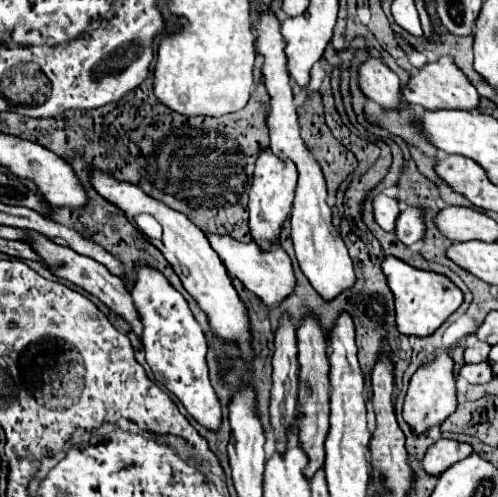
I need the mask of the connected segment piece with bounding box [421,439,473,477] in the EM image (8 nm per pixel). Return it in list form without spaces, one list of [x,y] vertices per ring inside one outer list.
[[[439,439],[437,443],[433,443],[427,449],[425,459],[423,459],[421,465],[429,475],[439,477],[451,465],[469,457],[471,453],[473,453],[473,447],[469,447],[467,443],[453,443],[453,439]]]

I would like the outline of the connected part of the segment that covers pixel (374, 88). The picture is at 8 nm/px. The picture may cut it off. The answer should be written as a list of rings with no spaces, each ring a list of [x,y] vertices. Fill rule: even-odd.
[[[369,57],[359,65],[359,89],[363,95],[385,109],[393,109],[401,99],[399,77],[375,57]]]

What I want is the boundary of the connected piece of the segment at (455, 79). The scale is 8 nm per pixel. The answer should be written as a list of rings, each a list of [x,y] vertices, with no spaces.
[[[441,57],[433,63],[427,63],[419,69],[419,73],[411,75],[409,83],[403,87],[403,97],[411,105],[421,105],[423,109],[437,111],[437,109],[465,109],[473,111],[479,105],[477,89],[465,79],[463,71],[457,71],[457,65],[449,57]]]

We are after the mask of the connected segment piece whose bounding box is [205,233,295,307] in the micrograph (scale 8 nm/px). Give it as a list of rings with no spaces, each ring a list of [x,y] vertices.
[[[205,233],[205,237],[209,239],[213,251],[219,255],[221,263],[227,269],[227,275],[231,279],[239,279],[251,293],[255,293],[267,307],[281,303],[283,299],[287,299],[293,289],[295,289],[295,273],[291,267],[291,259],[289,255],[281,249],[281,245],[273,245],[271,251],[261,251],[257,247],[257,243],[239,243],[229,235],[217,235],[217,233]]]

